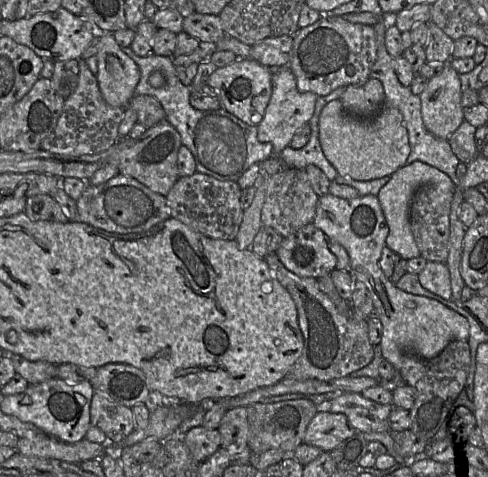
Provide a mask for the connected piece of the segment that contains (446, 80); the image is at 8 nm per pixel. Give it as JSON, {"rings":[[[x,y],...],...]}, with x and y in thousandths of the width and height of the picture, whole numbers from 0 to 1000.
{"rings":[[[914,130],[900,157],[877,166],[859,201],[871,268],[891,287],[918,294],[951,254],[941,155]]]}

